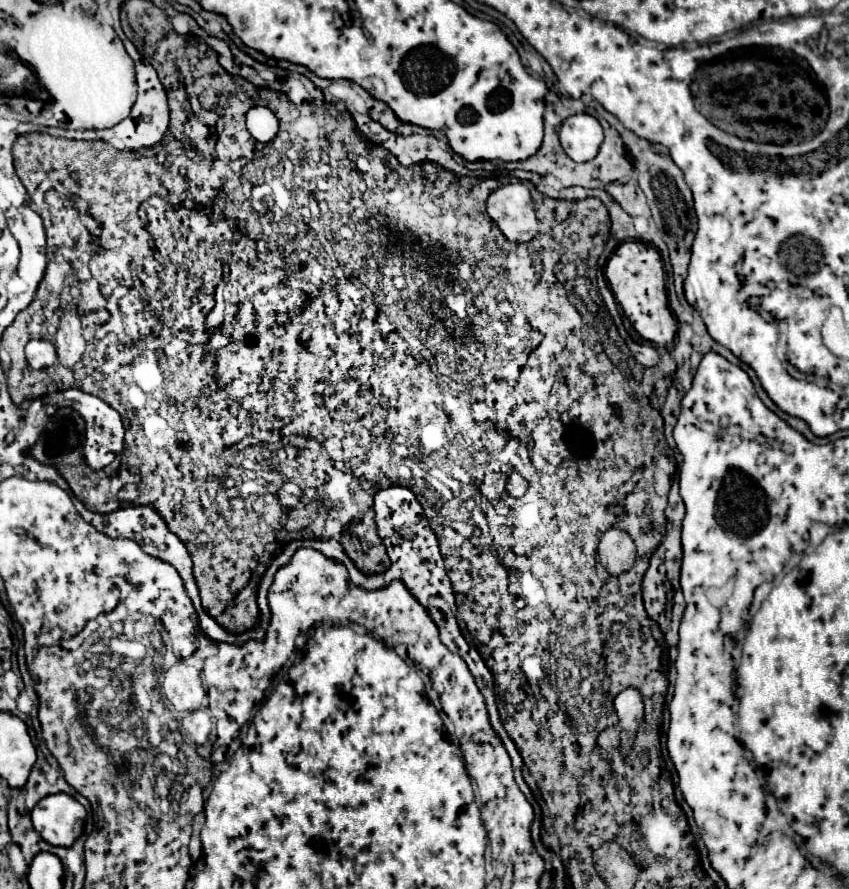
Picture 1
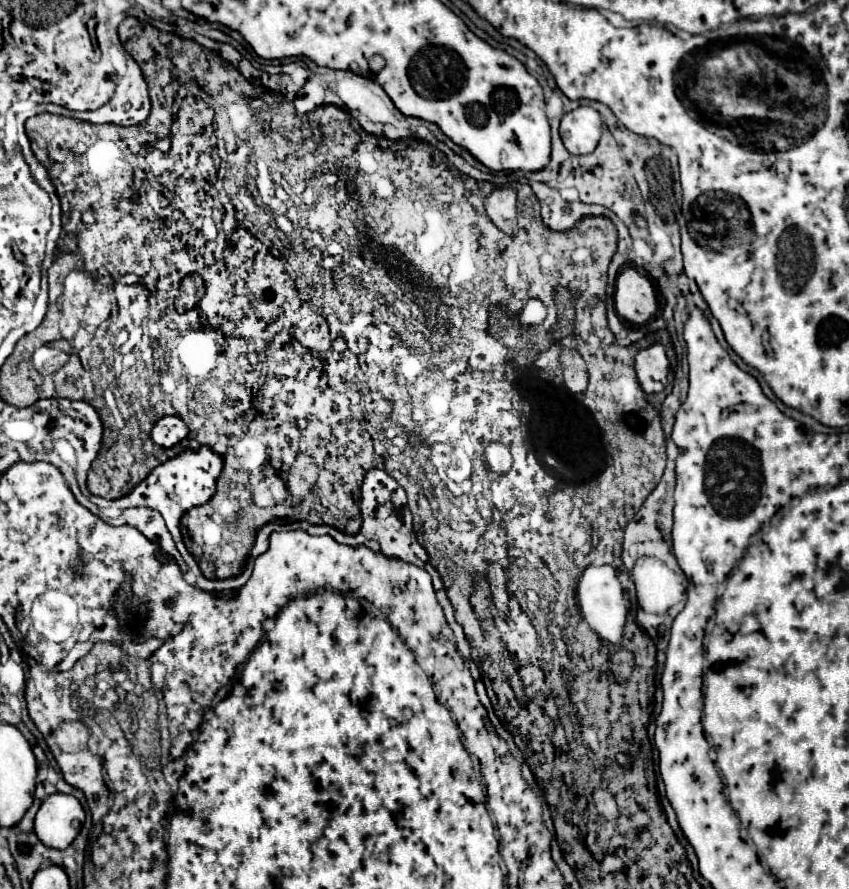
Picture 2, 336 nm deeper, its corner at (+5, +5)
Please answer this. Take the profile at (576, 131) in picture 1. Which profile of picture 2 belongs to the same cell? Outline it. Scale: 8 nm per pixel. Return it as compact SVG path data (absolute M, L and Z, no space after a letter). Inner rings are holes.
M579 106L563 116L559 132L561 140L571 154L589 154L601 138L601 116L591 106Z

